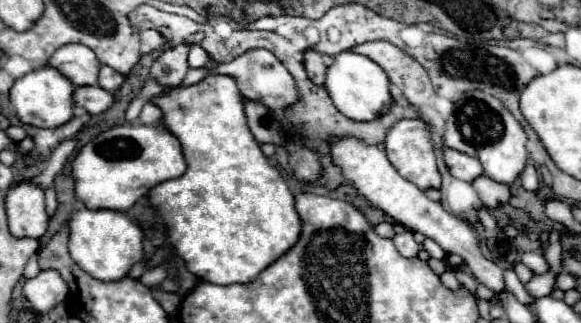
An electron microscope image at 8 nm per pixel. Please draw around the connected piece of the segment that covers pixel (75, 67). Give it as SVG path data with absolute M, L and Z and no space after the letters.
M63 45L51 55L47 67L57 69L75 87L81 87L81 85L95 85L101 63L95 59L95 53L89 47Z

